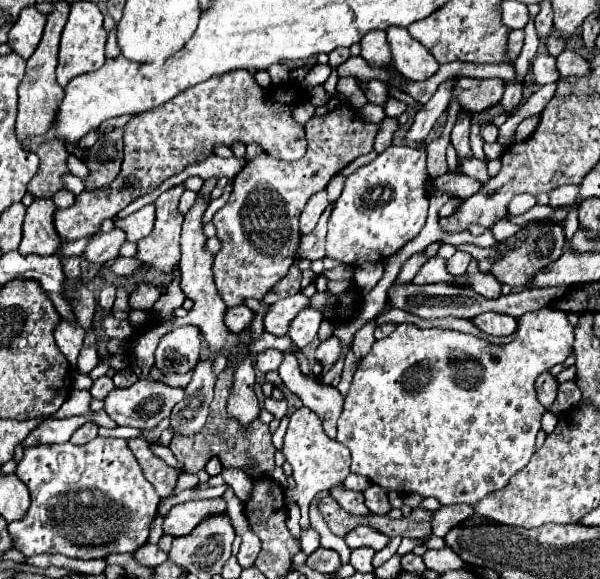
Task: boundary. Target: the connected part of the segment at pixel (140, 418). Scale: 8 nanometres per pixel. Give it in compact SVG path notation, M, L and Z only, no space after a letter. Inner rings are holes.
M140 379L132 387L126 387L126 389L118 389L116 387L116 389L112 389L106 395L106 399L104 399L104 411L118 425L130 425L130 427L136 427L136 429L142 429L142 431L150 431L164 417L168 417L170 411L172 411L172 407L178 401L182 401L184 397L186 397L184 389L174 389L174 387L168 387L168 385L158 383L154 379Z

